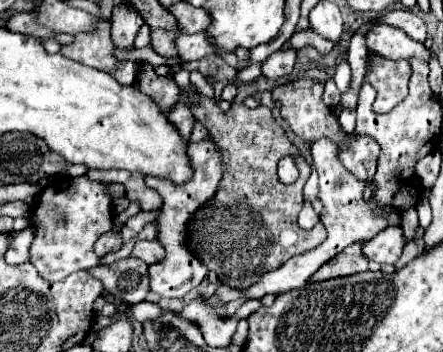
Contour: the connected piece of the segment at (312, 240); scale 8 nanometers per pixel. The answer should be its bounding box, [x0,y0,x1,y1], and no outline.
[180,87,326,289]

